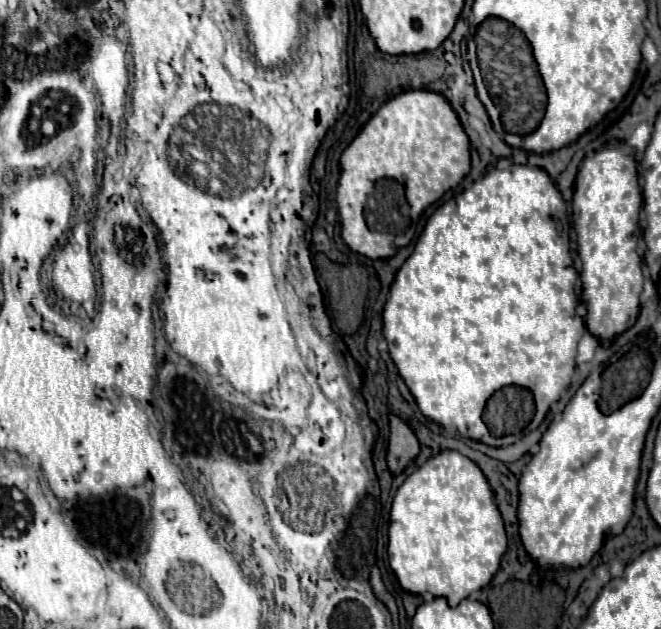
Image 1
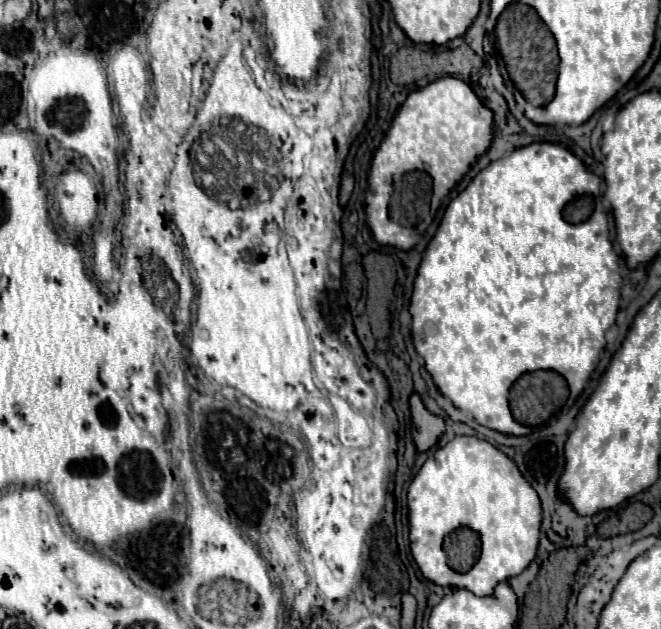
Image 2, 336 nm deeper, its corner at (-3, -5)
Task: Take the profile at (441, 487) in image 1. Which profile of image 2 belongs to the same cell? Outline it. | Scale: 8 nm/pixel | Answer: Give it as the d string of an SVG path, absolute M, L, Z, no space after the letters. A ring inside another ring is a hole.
M456 436L446 446L436 450L420 468L416 478L408 488L408 508L410 508L410 548L412 556L420 566L420 572L440 586L468 588L476 596L490 596L498 582L506 582L518 576L534 560L540 540L542 526L542 506L536 490L520 476L514 460L504 452L494 448L490 442L476 436ZM460 526L470 526L482 536L482 554L472 570L460 574L448 566L448 558L442 550L444 536Z

